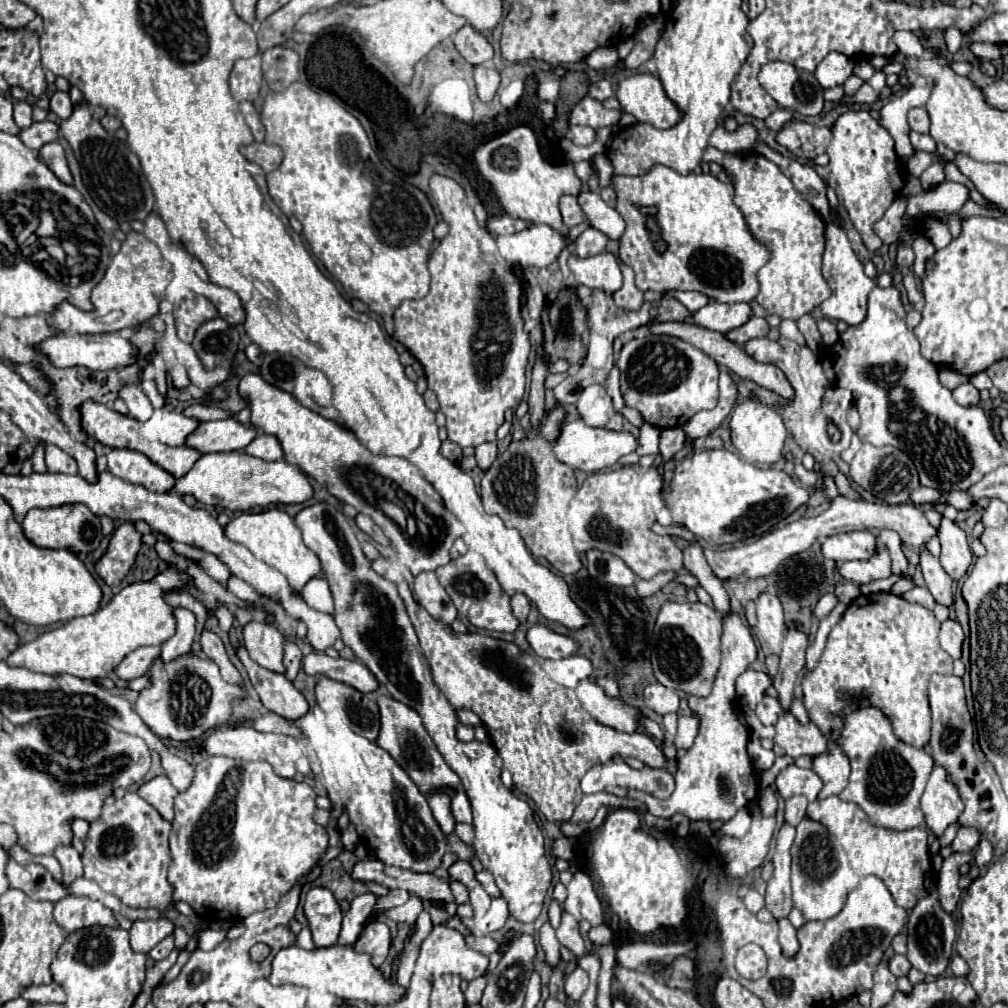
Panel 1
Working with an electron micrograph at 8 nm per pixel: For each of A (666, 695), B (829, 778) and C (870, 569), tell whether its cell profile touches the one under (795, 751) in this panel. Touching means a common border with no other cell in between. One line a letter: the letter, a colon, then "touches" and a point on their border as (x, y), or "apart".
A: apart
B: touches (824, 752)
C: apart

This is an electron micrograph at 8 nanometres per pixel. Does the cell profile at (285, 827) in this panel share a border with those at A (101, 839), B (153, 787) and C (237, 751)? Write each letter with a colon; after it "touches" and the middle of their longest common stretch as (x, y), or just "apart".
A: touches (170, 864)
B: touches (173, 807)
C: touches (251, 760)

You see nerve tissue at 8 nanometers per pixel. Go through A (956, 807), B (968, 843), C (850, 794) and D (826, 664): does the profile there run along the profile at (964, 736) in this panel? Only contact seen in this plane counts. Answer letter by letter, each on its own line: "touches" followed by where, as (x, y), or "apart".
A: touches (954, 786)
B: touches (971, 827)
C: touches (930, 755)
D: touches (930, 707)

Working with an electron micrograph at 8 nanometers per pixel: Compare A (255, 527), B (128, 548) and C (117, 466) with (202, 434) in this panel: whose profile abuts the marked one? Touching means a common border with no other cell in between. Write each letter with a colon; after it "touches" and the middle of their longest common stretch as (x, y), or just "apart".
A: apart
B: apart
C: apart

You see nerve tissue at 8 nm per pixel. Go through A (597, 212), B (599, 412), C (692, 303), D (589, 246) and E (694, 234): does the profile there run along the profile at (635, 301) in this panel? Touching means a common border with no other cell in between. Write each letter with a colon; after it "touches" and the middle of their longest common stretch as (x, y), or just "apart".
A: apart
B: apart
C: apart
D: apart
E: touches (634, 276)

